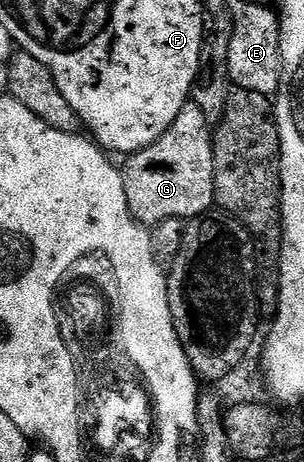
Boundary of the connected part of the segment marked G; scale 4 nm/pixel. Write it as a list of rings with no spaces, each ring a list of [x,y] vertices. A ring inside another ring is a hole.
[[[188,103],[176,115],[172,127],[148,147],[125,158],[120,172],[128,211],[143,227],[153,227],[164,220],[201,217],[215,208],[214,139],[204,111]]]

